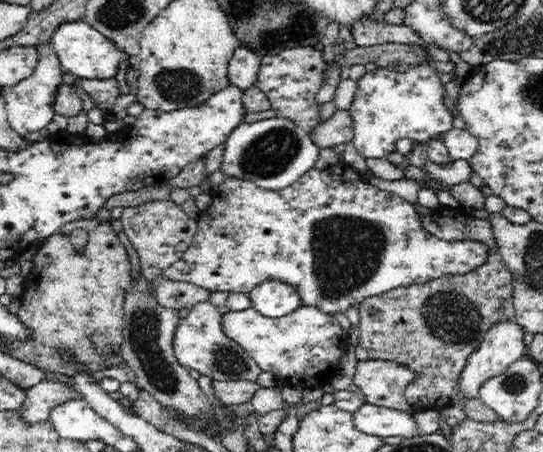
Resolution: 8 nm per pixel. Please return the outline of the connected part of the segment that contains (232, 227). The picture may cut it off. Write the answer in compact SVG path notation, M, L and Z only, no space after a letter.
M347 162L341 166L331 165L327 169L319 170L311 167L293 182L291 186L286 186L281 190L267 190L265 187L257 186L256 183L248 179L231 178L227 182L223 181L216 188L212 188L213 200L211 206L202 211L203 216L198 216L196 223L197 233L194 235L189 248L183 252L179 260L170 264L162 270L162 277L167 280L191 283L211 292L242 292L249 293L257 285L265 281L281 281L282 284L293 286L297 291L301 305L309 308L317 308L324 313L334 314L335 312L345 312L351 306L358 308L361 301L369 297L376 297L391 289L399 289L404 286L421 284L432 281L433 279L444 277L445 275L461 275L474 269L486 259L485 245L479 241L471 239L446 241L436 238L429 231L425 231L424 225L419 224L419 216L415 212L415 204L409 204L399 196L393 196L393 193L381 192L373 188L371 184L365 184L359 174L351 172L347 168Z

